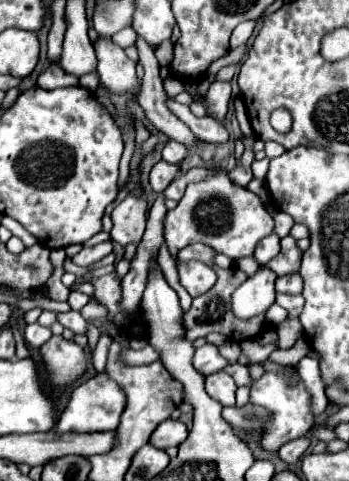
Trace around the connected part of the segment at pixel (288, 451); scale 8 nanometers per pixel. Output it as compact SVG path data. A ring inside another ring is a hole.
M308 437L289 441L280 447L279 456L284 463L288 463L288 465L296 465L304 455L306 449L308 449L308 445L310 445L310 439L308 439Z

